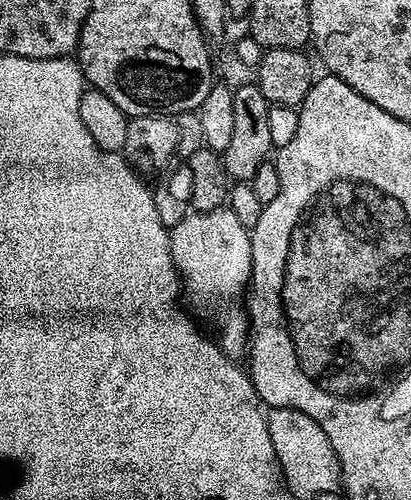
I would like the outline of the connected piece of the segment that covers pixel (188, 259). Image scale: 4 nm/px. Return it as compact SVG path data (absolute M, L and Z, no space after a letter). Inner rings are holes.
M228 206L208 210L207 212L191 211L178 225L169 229L170 249L172 250L172 262L178 268L178 274L184 289L185 299L189 307L195 313L207 316L218 327L216 343L227 356L238 358L248 348L248 320L244 315L244 308L236 301L244 296L244 289L250 283L252 274L252 246L250 245L250 232L244 226L240 226L240 218L232 214Z

